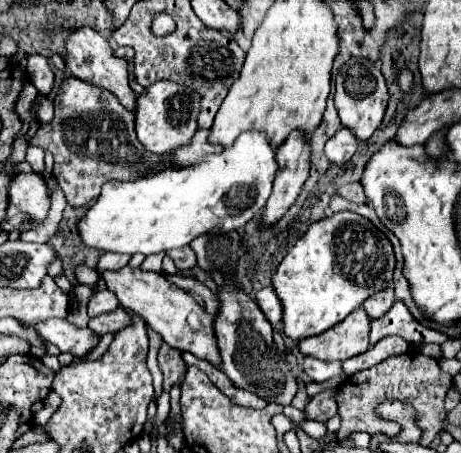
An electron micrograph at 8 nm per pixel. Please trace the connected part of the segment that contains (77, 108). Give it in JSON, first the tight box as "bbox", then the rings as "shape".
{"bbox":[31,76,163,208],"shape":[[[65,76],[53,96],[53,120],[41,124],[31,144],[51,150],[55,158],[53,176],[61,186],[67,204],[73,208],[87,206],[99,198],[101,186],[111,180],[137,180],[155,174],[153,164],[159,164],[163,156],[151,156],[135,136],[135,114],[95,84],[87,84],[75,76]]]}

